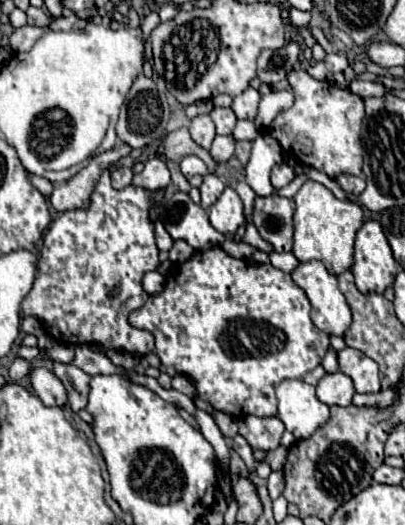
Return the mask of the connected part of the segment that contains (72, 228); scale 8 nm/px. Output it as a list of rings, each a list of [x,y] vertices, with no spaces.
[[[104,170],[90,194],[90,206],[84,210],[80,208],[64,212],[48,228],[40,250],[40,276],[36,278],[34,288],[22,302],[22,314],[36,316],[44,324],[46,332],[58,342],[62,342],[64,334],[64,344],[68,346],[98,342],[104,348],[124,350],[138,356],[152,352],[152,334],[132,328],[128,324],[128,314],[148,300],[148,294],[142,288],[142,276],[148,270],[156,270],[156,266],[160,264],[150,210],[154,204],[158,206],[162,202],[164,192],[166,190],[146,190],[132,184],[124,190],[114,190],[110,186],[110,172]]]

